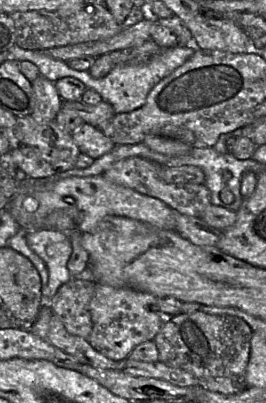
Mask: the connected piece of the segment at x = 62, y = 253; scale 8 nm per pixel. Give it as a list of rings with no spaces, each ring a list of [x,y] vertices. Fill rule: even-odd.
[[[57,230],[28,231],[27,243],[46,264],[48,270],[48,287],[44,303],[48,303],[59,288],[73,279],[67,262],[72,252],[68,235]]]

